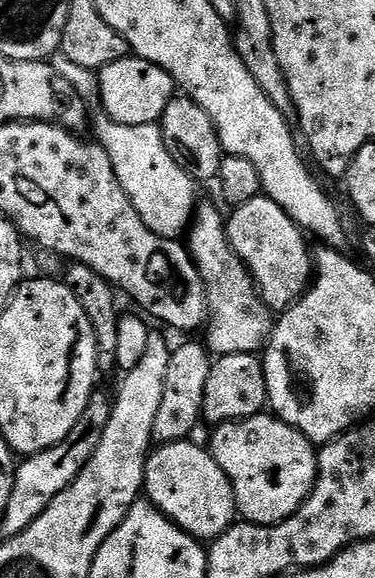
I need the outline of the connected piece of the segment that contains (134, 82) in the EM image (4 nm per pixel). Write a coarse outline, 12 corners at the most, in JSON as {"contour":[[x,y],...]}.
{"contour":[[158,65],[101,67],[100,107],[122,125],[159,124],[177,94]]}

